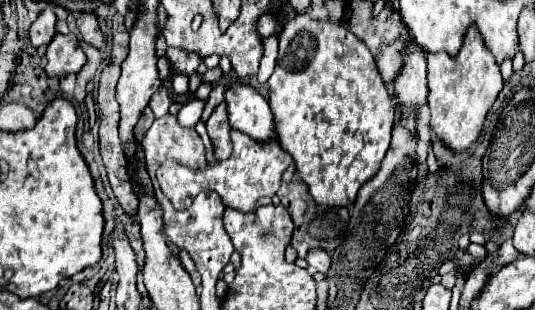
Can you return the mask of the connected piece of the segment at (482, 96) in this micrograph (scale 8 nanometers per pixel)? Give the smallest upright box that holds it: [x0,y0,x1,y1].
[427,26,503,152]

